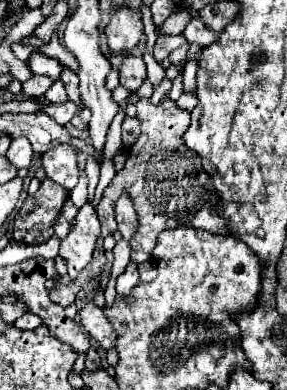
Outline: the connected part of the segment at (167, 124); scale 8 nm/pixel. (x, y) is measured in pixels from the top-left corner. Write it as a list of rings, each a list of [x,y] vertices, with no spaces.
[[[141,99],[137,103],[137,119],[141,121],[141,135],[133,147],[127,149],[127,163],[123,171],[115,175],[107,191],[103,193],[97,215],[101,221],[101,235],[97,249],[93,251],[93,261],[87,269],[79,273],[77,279],[73,279],[67,287],[61,287],[59,293],[51,291],[51,301],[67,307],[75,299],[77,287],[91,281],[95,275],[99,275],[99,269],[106,264],[105,251],[101,241],[115,231],[115,213],[113,205],[121,191],[127,191],[129,197],[135,201],[137,211],[137,231],[133,235],[133,251],[145,251],[151,253],[155,247],[155,239],[163,227],[179,227],[179,225],[191,225],[195,229],[207,229],[207,231],[219,231],[221,235],[229,233],[227,223],[223,217],[215,213],[215,187],[211,187],[211,177],[203,171],[199,163],[199,155],[193,155],[193,151],[187,151],[183,147],[183,133],[189,127],[189,113],[177,109],[173,101],[163,101],[157,107],[151,105],[149,99]]]

